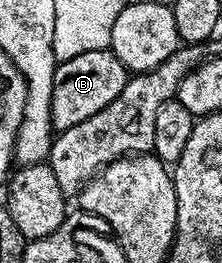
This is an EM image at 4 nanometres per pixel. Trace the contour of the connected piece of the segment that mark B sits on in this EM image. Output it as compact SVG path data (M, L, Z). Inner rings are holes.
M109 48L87 50L87 54L78 54L70 61L58 63L51 90L51 122L54 129L57 132L71 130L71 126L79 126L79 122L91 118L91 114L99 114L103 106L119 98L119 90L123 90L129 77L126 66Z

